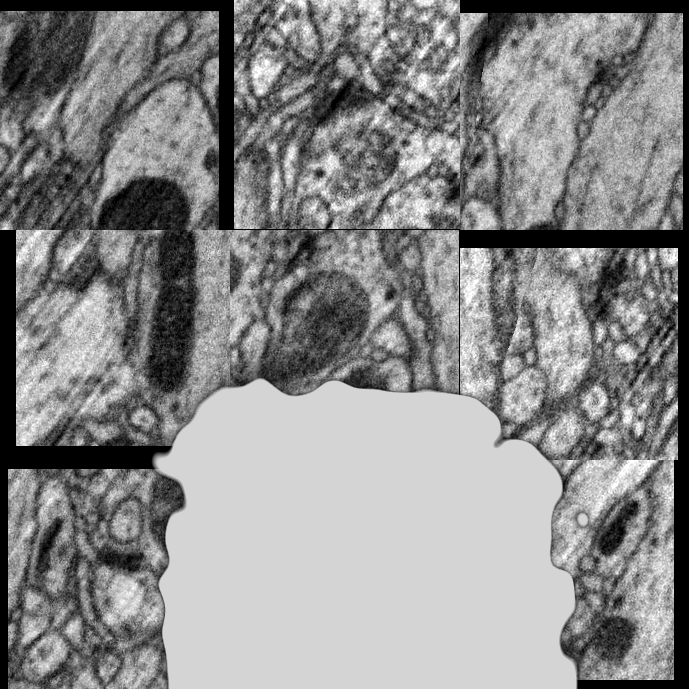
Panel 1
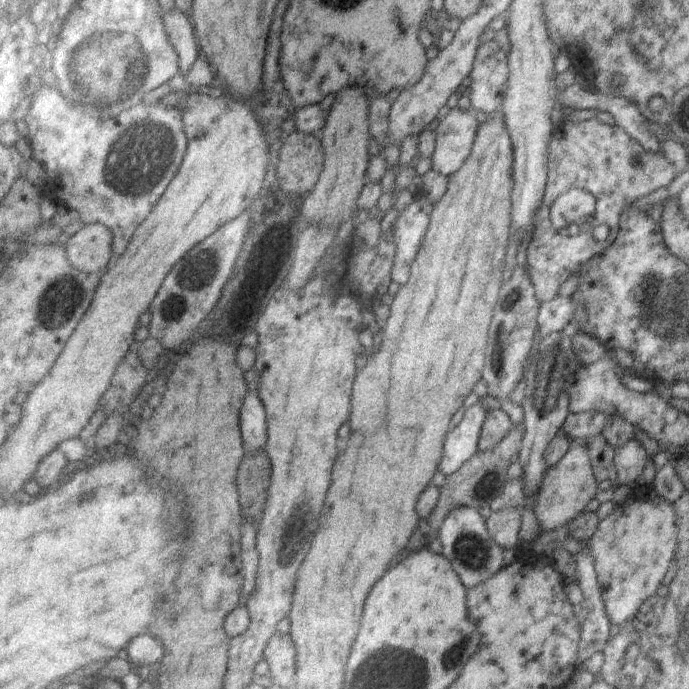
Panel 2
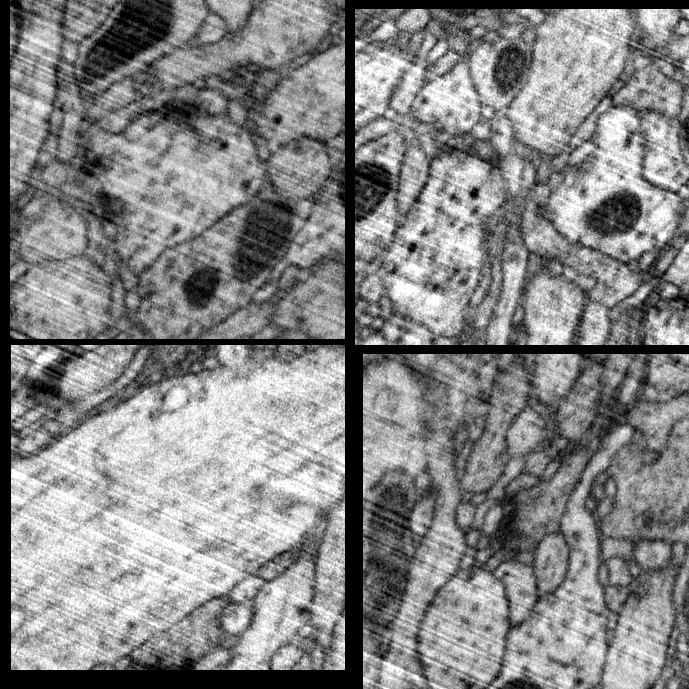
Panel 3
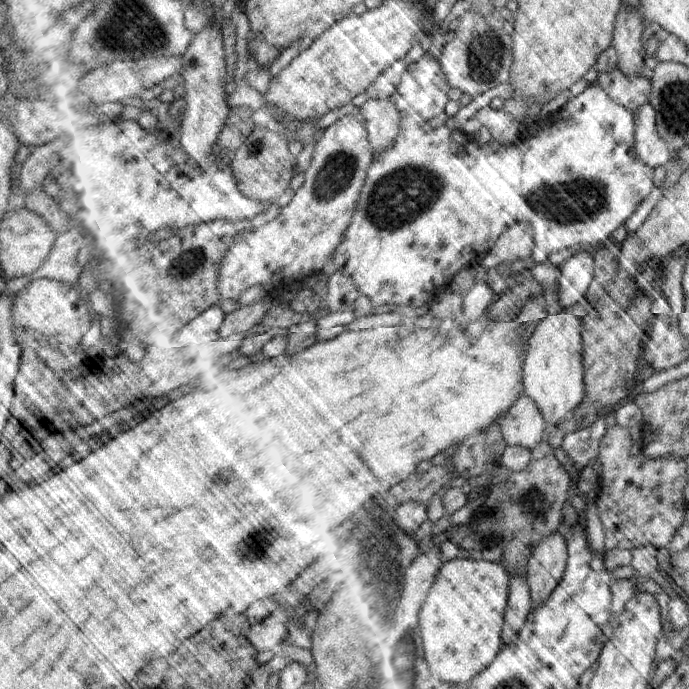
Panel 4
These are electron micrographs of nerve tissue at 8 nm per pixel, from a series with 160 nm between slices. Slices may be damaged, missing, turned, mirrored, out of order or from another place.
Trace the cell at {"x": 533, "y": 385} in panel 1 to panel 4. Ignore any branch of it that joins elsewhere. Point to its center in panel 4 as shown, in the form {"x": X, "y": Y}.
{"x": 265, "y": 167}

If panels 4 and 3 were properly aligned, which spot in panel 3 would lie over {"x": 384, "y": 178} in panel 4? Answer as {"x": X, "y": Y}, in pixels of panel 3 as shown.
{"x": 411, "y": 192}

